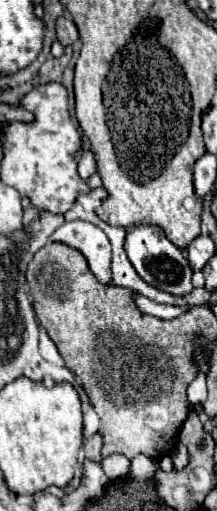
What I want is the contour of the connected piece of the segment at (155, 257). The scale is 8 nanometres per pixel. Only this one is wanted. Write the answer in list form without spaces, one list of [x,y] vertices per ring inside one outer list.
[[[137,224],[133,228],[127,230],[127,238],[125,238],[125,252],[131,260],[131,264],[135,266],[135,270],[139,272],[139,276],[153,284],[159,286],[161,290],[167,290],[175,296],[183,296],[187,292],[191,292],[191,266],[185,260],[181,248],[177,248],[163,232],[163,228],[155,226],[155,224]]]

